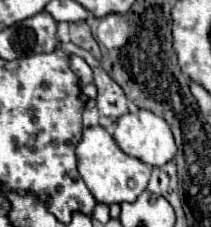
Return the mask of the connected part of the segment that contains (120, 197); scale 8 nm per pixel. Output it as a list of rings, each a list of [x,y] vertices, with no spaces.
[[[100,125],[96,127],[86,127],[80,139],[80,145],[76,145],[76,159],[78,159],[78,171],[100,203],[122,203],[122,201],[134,201],[148,185],[150,179],[150,167],[142,163],[136,157],[126,155],[114,137]]]

